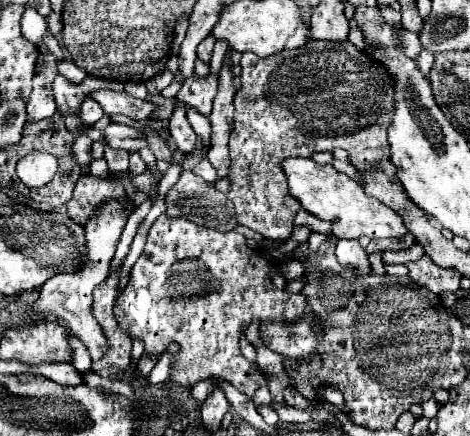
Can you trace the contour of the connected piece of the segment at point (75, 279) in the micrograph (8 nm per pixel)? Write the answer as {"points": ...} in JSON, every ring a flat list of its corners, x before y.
{"points":[[126,197,126,201,120,199,110,199,104,205,98,207,98,211,94,211,94,215,82,225,86,231,86,249,84,249,84,257,86,257,86,265,82,265,78,271,74,273,60,273,50,277,40,289,38,289,38,299,34,301,34,309,30,319,38,319,38,317,52,317,52,319,62,319,66,323,66,327,86,345,86,349,90,351,90,357,94,361,98,361,104,353,106,353,106,337,102,335,102,329,98,327,96,319,92,317,92,291,94,287,98,287,110,271,110,261,114,257,116,245,120,241,122,229,128,221,128,215,132,213,132,209,136,209,136,205]]}

